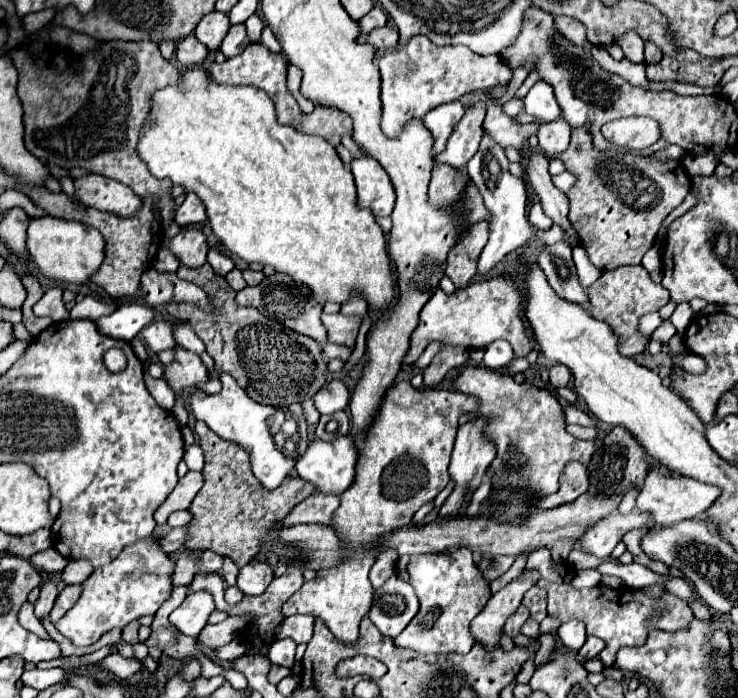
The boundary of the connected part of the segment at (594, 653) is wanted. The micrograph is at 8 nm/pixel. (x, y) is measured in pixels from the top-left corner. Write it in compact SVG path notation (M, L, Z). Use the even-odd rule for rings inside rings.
M590 635L590 637L586 639L586 643L582 645L582 649L578 651L578 659L584 659L584 661L594 659L594 657L598 657L598 653L600 653L604 647L606 647L606 645L604 645L604 641L600 641L600 637Z

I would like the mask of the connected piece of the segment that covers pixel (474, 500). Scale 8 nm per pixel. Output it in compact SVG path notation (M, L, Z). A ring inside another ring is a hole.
M483 482L473 493L469 506L467 508L467 517L475 518L480 510L480 505L486 497L490 495L492 485L490 482Z

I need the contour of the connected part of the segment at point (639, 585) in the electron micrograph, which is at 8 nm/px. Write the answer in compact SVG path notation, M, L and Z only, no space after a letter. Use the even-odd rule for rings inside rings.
M602 563L602 565L598 567L598 571L600 571L600 573L608 573L608 575L616 575L616 577L620 577L628 587L634 587L634 589L644 589L644 587L650 587L650 585L666 587L666 583L668 583L668 577L666 577L666 575L654 573L654 571L650 571L648 567L638 565L638 563L630 563L630 565Z

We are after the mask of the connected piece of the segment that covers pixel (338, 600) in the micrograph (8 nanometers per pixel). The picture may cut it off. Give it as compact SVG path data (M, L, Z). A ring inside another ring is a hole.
M408 381L406 385L396 383L384 395L378 415L372 419L372 425L354 437L354 445L358 449L358 465L356 465L356 479L350 489L346 489L340 499L340 509L336 509L334 527L344 541L346 561L332 569L318 571L316 579L306 581L298 593L294 593L282 607L282 615L312 615L322 619L326 627L334 633L334 637L346 645L356 645L360 635L360 621L368 615L374 589L368 579L368 571L374 565L376 557L372 555L374 543L380 539L384 531L394 531L402 525L412 523L412 515L426 503L430 503L450 481L448 465L450 455L458 431L458 419L464 413L474 413L478 409L478 399L460 391L450 389L414 389Z

